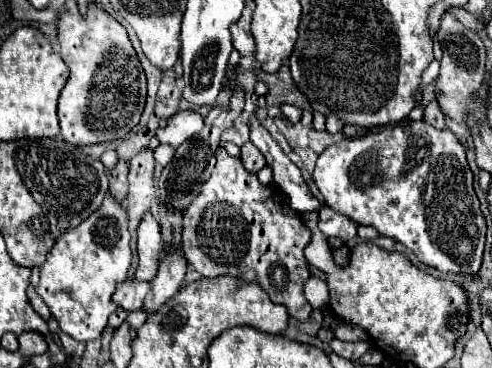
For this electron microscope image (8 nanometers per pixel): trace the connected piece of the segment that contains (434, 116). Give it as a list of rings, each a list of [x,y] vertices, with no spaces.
[[[432,99],[426,109],[424,109],[424,121],[428,121],[432,127],[438,127],[438,129],[444,129],[444,113],[438,105],[436,99]]]

